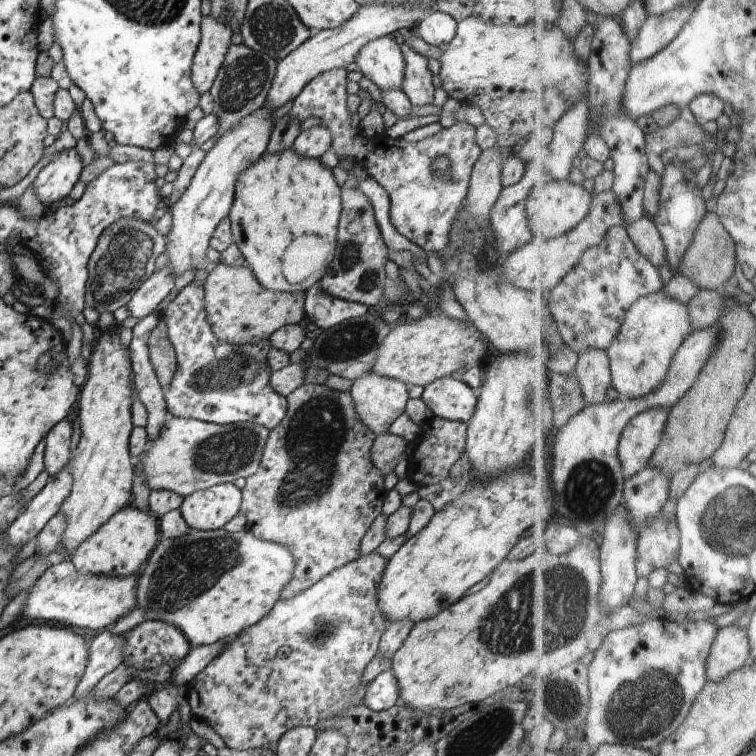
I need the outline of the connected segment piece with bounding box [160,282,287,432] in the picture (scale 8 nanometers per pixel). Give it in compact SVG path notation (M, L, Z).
M192 282L161 313L160 320L167 325L168 339L175 349L178 364L172 383L163 388L167 411L174 417L192 418L218 425L248 421L264 426L268 432L272 431L286 415L287 398L274 392L268 383L272 370L268 367L267 355L271 350L271 345L268 340L258 345L244 345L243 347L221 344L210 329L203 303L203 285L196 285Z

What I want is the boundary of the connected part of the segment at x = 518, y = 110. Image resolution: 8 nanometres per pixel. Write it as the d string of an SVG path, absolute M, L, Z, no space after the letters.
M471 15L457 23L455 36L442 48L440 62L440 78L442 79L442 88L447 93L447 96L458 100L461 104L475 105L483 115L485 124L494 129L499 140L511 142L514 146L523 142L528 135L533 131L543 129L546 131L555 127L564 119L564 116L579 104L583 99L590 100L591 98L591 66L584 63L577 54L577 46L574 40L570 39L560 25L548 23L529 23L524 25L514 25L512 23L494 25L487 21L481 20L478 15Z

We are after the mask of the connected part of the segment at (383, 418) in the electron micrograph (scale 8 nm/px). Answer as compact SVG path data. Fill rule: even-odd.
M370 372L354 381L350 394L361 424L378 436L389 433L414 392L402 382Z

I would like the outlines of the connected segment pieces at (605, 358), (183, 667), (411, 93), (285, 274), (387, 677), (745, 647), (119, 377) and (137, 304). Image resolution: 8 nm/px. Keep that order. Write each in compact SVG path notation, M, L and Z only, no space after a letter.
M591 349L574 357L571 364L582 382L586 399L591 403L609 401L609 390L614 385L613 363L610 354L603 349Z
M216 642L212 645L203 645L191 648L189 654L178 664L170 678L170 684L176 687L187 686L216 656L219 656L226 646L226 642Z
M407 45L400 46L406 62L405 80L402 91L410 100L412 106L425 106L433 103L435 88L432 83L432 73L424 56L413 52Z
M293 148L281 151L279 154L264 154L248 171L245 171L237 179L234 203L229 213L233 243L240 250L241 255L244 256L245 265L253 273L253 278L266 291L306 294L312 286L321 282L335 256L340 216L343 208L341 190L331 170L322 166L320 159L301 158L293 152Z
M389 669L366 686L362 705L373 712L384 711L397 705L398 698L398 684Z
M738 626L723 628L717 637L709 659L710 682L723 682L733 673L753 664L753 647L748 629Z
M118 326L109 332L97 331L97 344L88 361L88 375L80 388L77 402L81 436L73 451L71 478L73 486L61 503L59 512L65 519L59 545L72 557L110 518L132 502L134 461L129 454L132 423L131 361L120 343Z
M169 264L162 270L151 272L149 278L128 302L130 316L144 319L155 311L157 306L172 292L175 277Z

